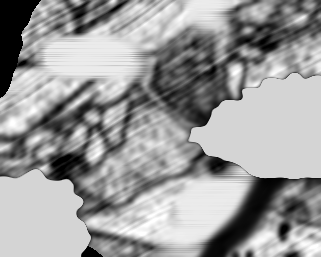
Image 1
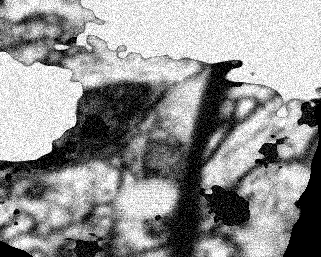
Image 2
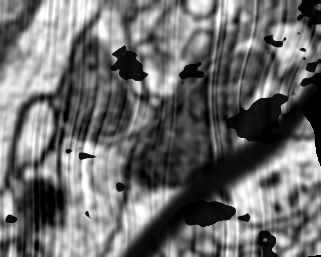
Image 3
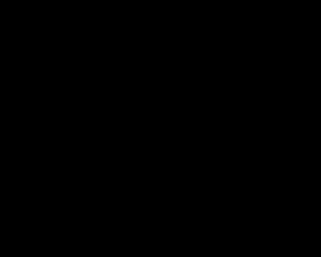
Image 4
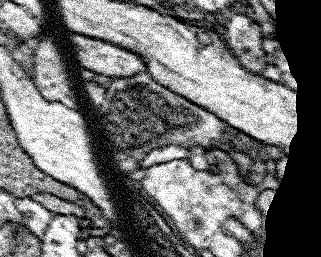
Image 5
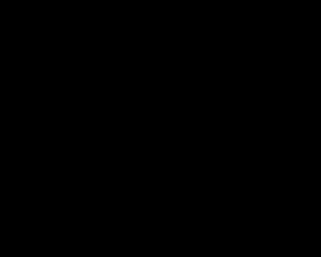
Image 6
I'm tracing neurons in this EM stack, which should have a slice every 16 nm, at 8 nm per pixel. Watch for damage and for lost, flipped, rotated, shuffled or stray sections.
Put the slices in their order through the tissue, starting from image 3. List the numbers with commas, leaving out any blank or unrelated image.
3, 2, 5, 1

